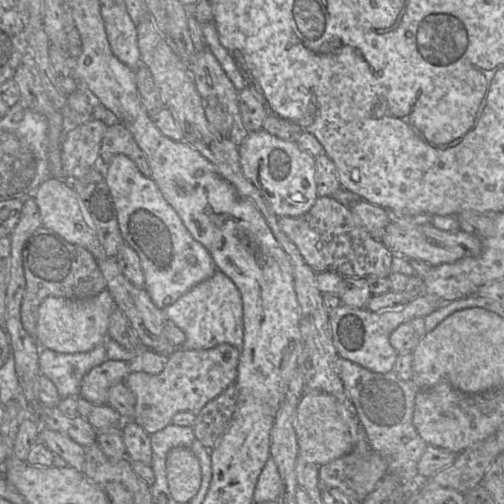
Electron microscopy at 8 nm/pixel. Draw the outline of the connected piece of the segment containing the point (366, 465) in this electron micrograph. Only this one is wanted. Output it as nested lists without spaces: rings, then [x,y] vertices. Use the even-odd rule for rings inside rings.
[[[372,449],[369,454],[349,453],[320,466],[320,490],[337,488],[362,502],[387,473],[387,459]]]

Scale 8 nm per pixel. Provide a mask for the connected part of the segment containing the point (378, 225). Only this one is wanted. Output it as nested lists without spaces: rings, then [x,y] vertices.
[[[362,199],[352,203],[348,208],[368,233],[376,241],[383,243],[386,227],[391,222],[387,210]]]

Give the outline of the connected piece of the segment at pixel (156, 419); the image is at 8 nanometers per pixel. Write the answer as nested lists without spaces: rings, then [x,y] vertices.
[[[223,343],[205,350],[176,350],[167,357],[163,371],[157,375],[143,371],[131,371],[123,382],[136,396],[132,420],[151,435],[172,424],[173,416],[180,411],[198,414],[207,403],[218,397],[236,381],[239,357],[239,348]]]

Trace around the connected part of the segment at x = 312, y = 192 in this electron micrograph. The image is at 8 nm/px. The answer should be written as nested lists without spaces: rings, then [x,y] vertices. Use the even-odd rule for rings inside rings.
[[[260,129],[249,132],[239,146],[239,157],[244,176],[258,189],[269,210],[278,218],[301,216],[318,199],[315,157],[301,150],[295,142],[282,140]]]

